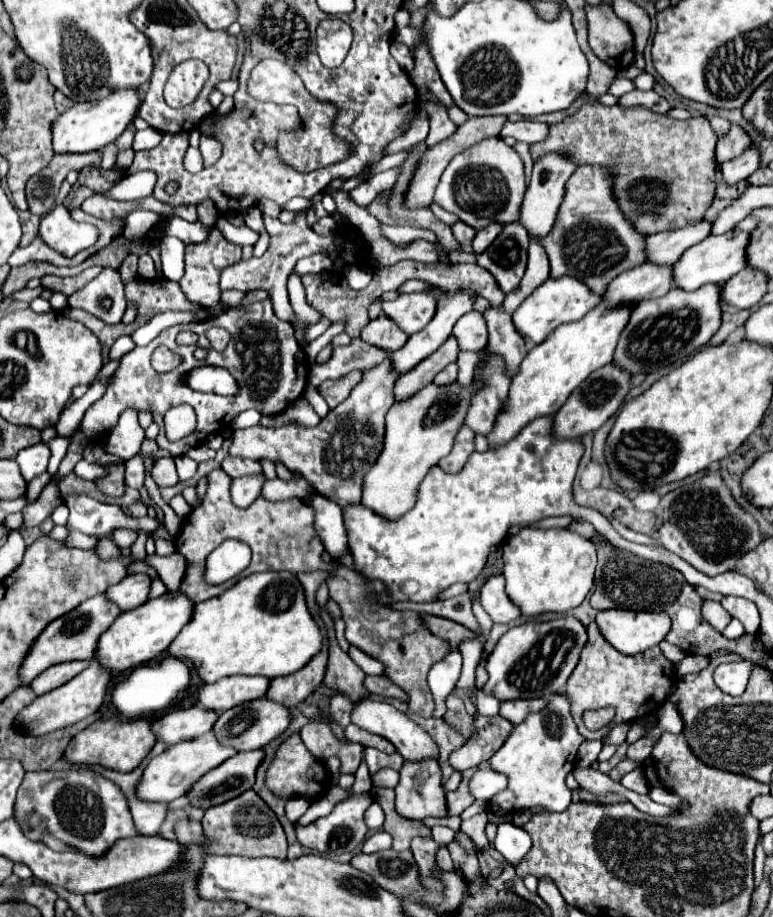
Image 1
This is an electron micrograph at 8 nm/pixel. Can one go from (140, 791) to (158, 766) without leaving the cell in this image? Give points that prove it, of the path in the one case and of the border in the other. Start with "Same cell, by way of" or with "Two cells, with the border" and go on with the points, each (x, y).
Same cell, by way of (161, 782)

